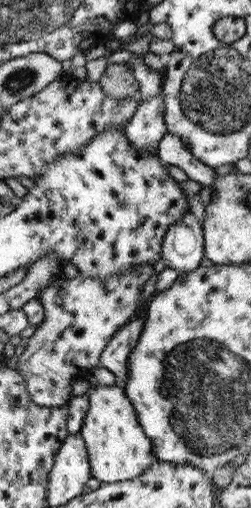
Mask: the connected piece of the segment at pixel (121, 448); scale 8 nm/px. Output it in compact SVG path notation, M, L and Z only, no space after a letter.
M121 385L90 387L89 408L81 432L88 447L92 477L99 482L136 479L157 461L153 445L139 420L135 407Z

